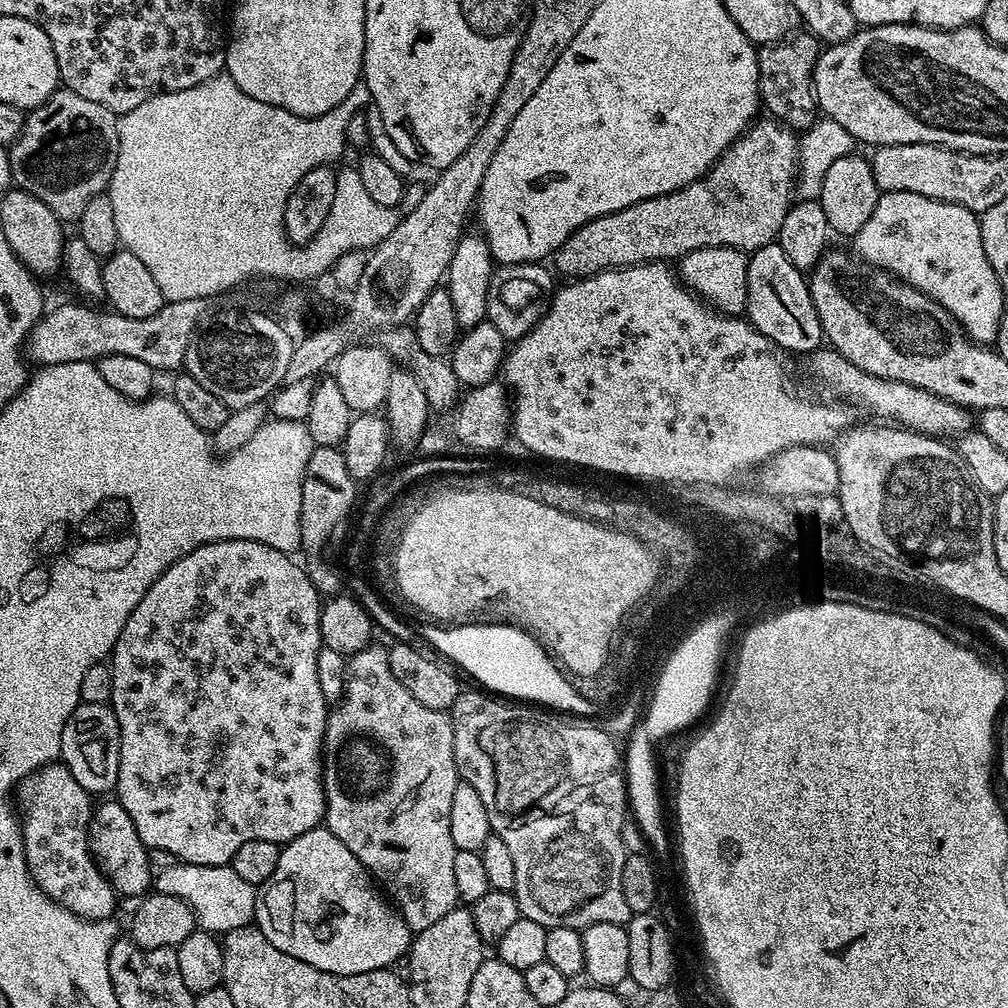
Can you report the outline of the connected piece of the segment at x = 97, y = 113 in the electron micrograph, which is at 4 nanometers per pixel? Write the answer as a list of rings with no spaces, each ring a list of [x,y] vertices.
[[[61,87],[49,100],[25,115],[24,132],[8,148],[13,185],[46,202],[61,222],[79,221],[82,210],[86,210],[86,202],[101,195],[112,180],[114,166],[118,162],[119,133],[117,113],[106,110],[106,106],[98,106],[98,102],[90,102],[90,98],[82,98],[82,94],[74,94],[70,89]]]

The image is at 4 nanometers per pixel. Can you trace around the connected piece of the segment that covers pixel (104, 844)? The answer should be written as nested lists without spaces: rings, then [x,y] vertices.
[[[108,798],[105,804],[95,805],[92,821],[88,823],[88,845],[100,873],[112,883],[112,888],[121,897],[141,896],[153,887],[154,867],[150,857],[150,849],[144,845],[134,828],[130,814],[115,798]]]

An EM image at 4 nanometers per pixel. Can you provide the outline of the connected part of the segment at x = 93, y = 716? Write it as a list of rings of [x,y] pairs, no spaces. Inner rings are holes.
[[[82,702],[70,714],[62,730],[60,760],[74,774],[74,780],[87,792],[111,793],[118,782],[120,765],[120,727],[114,710],[107,703]]]

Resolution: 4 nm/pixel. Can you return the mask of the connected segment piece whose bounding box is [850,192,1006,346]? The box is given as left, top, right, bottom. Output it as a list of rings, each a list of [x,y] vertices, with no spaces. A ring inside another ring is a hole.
[[[886,192],[878,198],[866,226],[851,237],[850,244],[860,259],[934,298],[964,327],[971,340],[985,346],[995,341],[1000,319],[1006,314],[1006,288],[994,274],[986,250],[982,250],[977,213],[954,202],[926,198],[926,194]]]

